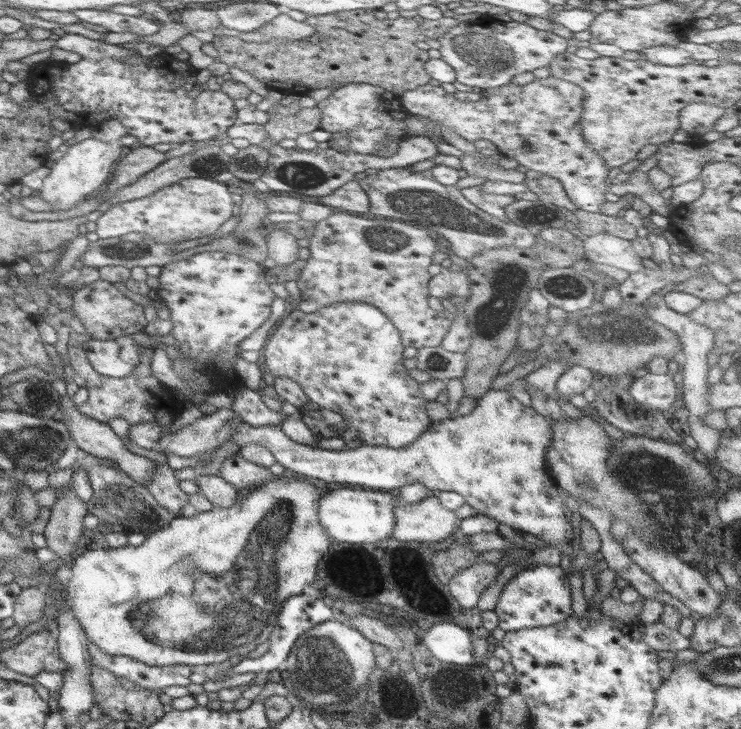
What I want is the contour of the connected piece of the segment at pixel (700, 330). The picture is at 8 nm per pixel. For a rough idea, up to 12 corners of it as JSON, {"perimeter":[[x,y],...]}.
{"perimeter":[[659,292],[643,305],[683,344],[681,391],[689,420],[707,406],[707,352],[713,331],[673,312]]}

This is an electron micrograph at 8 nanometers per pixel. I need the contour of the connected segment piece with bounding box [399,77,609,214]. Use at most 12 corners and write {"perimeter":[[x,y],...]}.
{"perimeter":[[548,77],[400,106],[558,180],[597,214],[609,169],[584,144],[584,93]]}

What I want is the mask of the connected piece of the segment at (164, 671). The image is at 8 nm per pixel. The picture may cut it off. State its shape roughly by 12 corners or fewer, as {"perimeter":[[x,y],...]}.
{"perimeter":[[87,646],[91,664],[157,692],[187,686],[191,667],[147,666]]}

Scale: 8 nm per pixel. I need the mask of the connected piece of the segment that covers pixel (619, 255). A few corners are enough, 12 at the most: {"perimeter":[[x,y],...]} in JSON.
{"perimeter":[[582,239],[585,260],[627,273],[644,267],[629,241]]}

